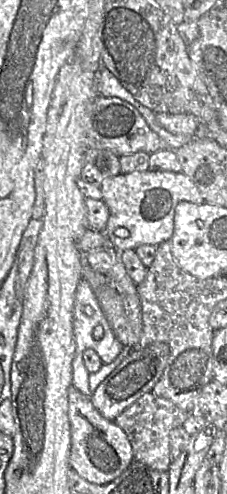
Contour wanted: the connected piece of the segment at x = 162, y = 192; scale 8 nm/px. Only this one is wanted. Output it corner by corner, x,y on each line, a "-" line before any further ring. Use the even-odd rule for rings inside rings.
141,171
119,174
105,179
100,190
103,201
109,208
110,217
105,230
111,244
118,251
136,250
141,245
158,246
170,241
174,233
174,216
177,205
181,201
195,204
205,203
200,191
193,181
183,172
171,171
-
125,227
130,235
121,238
115,231

